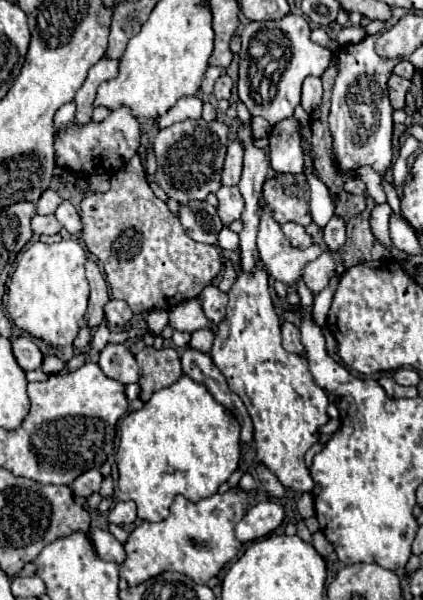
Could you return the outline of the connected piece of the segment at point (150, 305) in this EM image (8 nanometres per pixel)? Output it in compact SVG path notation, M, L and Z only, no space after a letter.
M132 157L120 171L112 175L112 187L106 193L86 193L80 203L82 219L82 241L86 249L100 261L110 293L114 299L122 299L130 305L134 315L146 317L152 309L170 311L178 303L194 299L222 269L222 259L214 245L204 245L184 231L178 217L172 215L168 205L154 195L150 185L140 177L144 171L142 157Z

